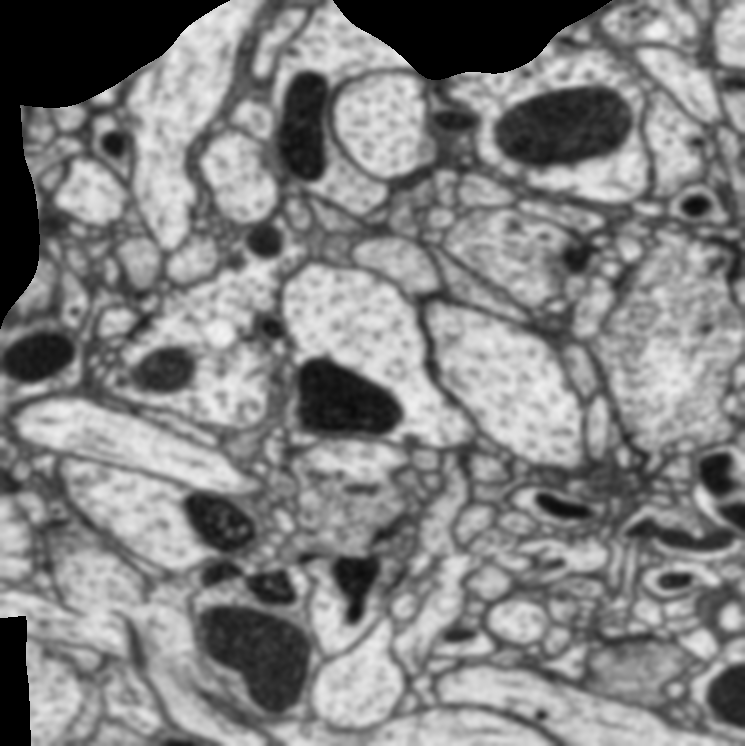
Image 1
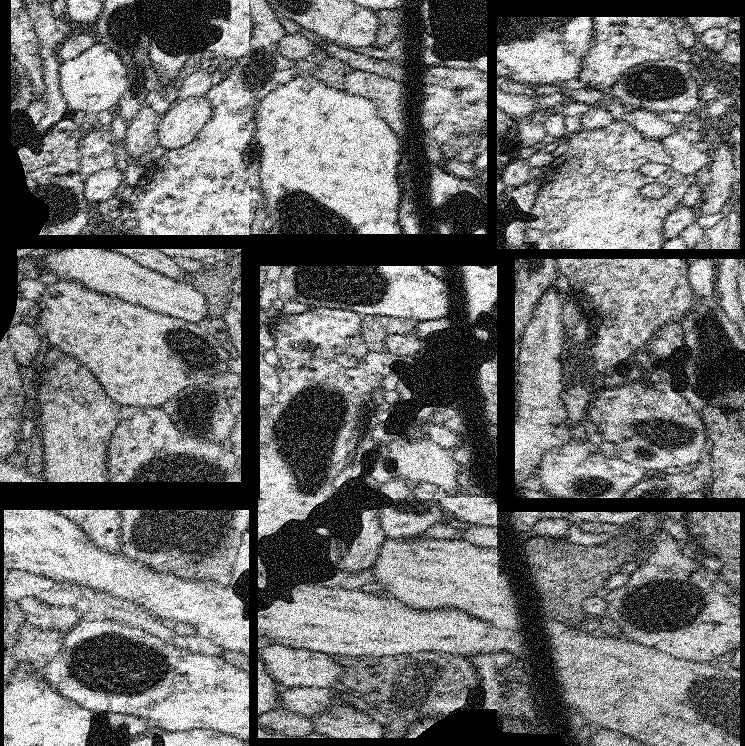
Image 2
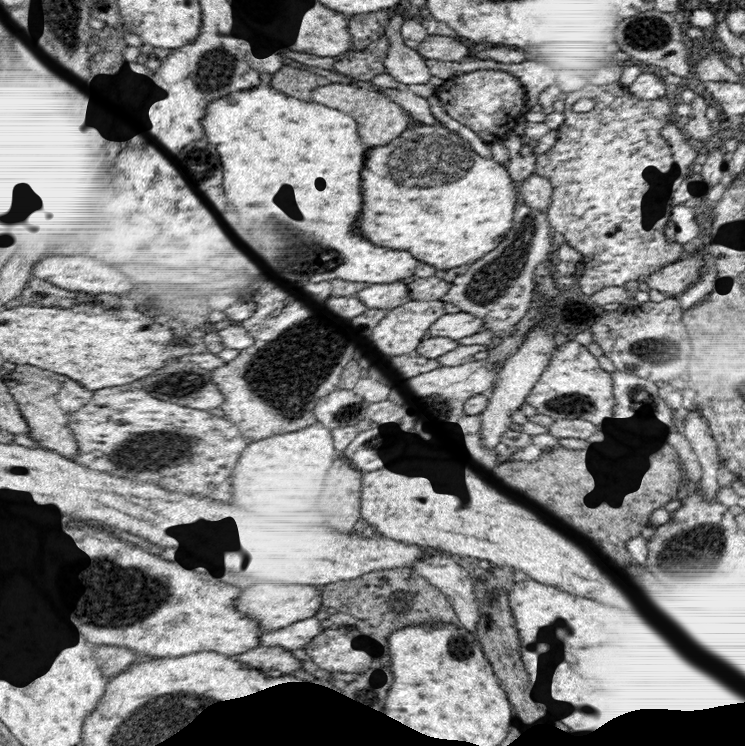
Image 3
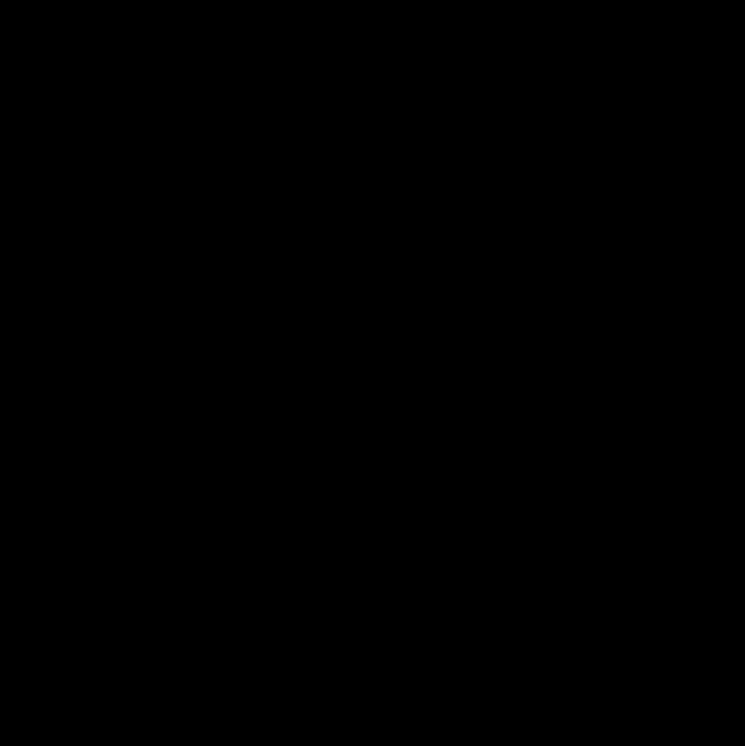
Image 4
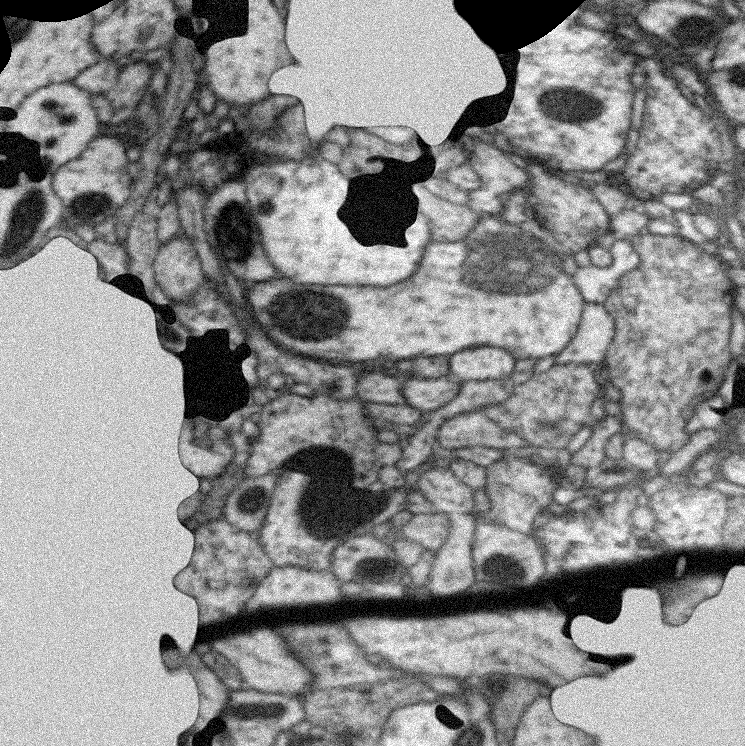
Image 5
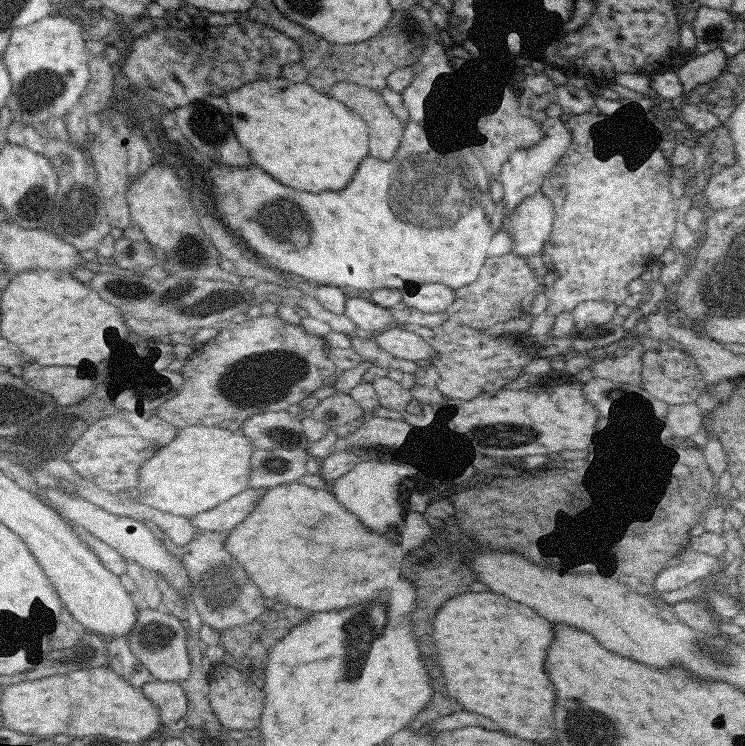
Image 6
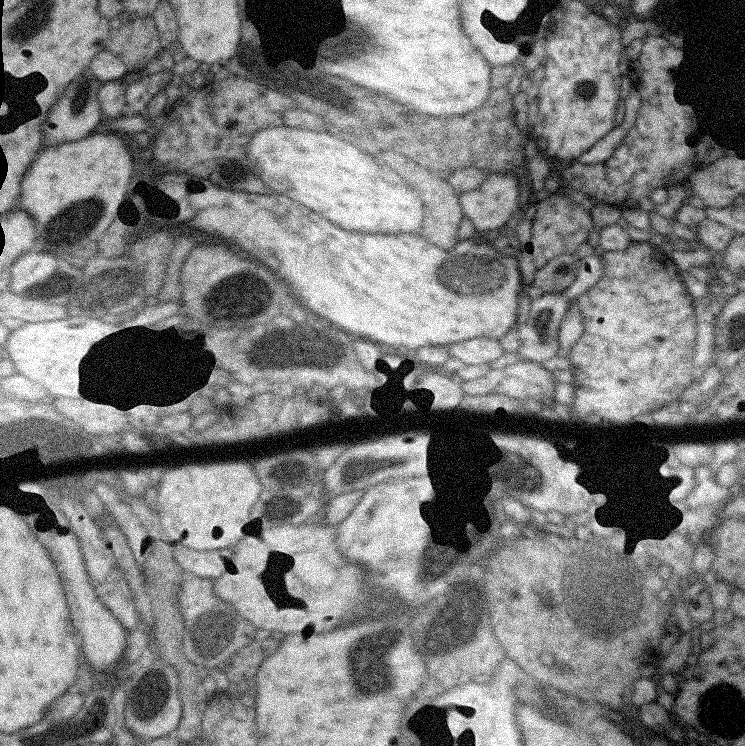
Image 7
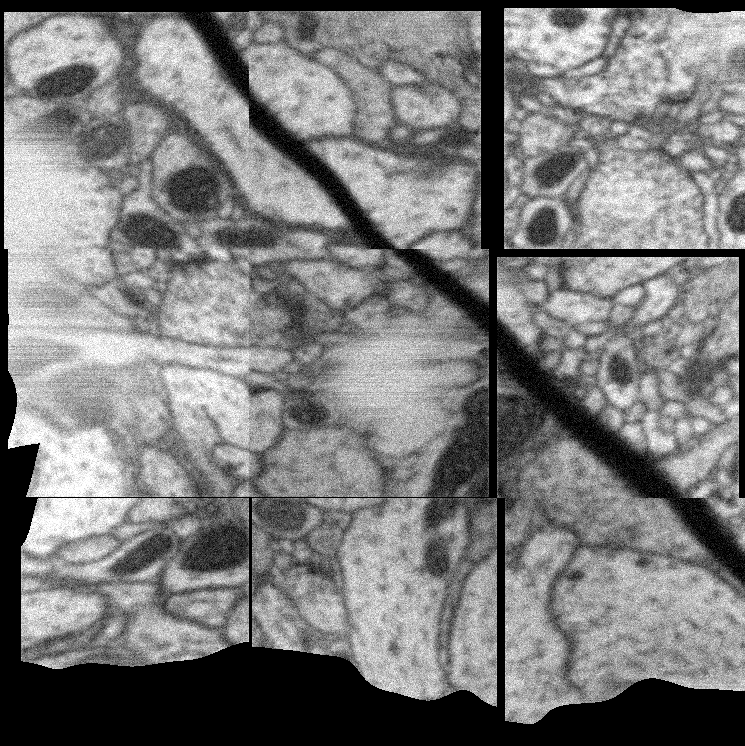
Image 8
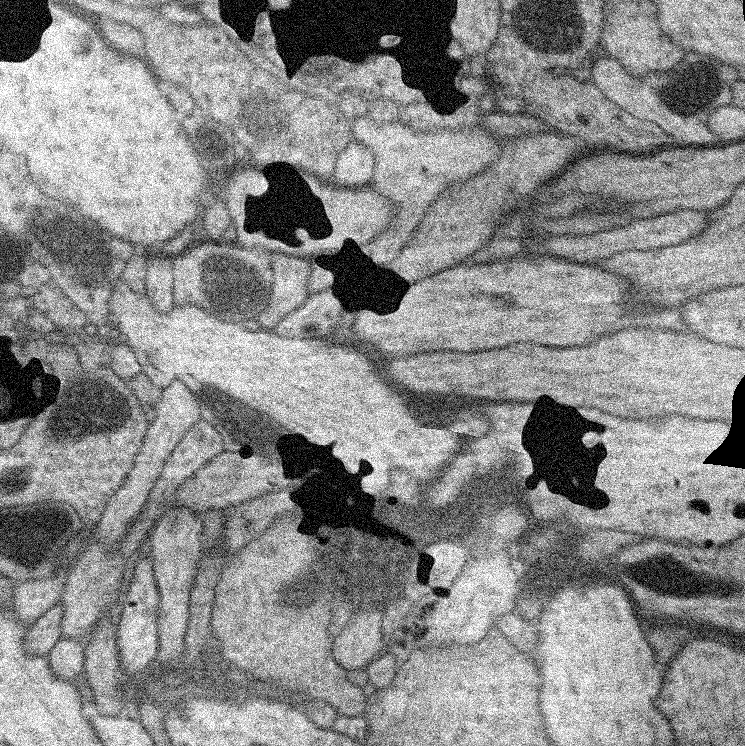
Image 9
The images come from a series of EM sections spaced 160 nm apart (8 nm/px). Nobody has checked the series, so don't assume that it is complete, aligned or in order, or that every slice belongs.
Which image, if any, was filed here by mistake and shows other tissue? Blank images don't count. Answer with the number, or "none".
9

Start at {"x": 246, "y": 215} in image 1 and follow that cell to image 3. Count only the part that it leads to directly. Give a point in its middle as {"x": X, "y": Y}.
{"x": 159, "y": 3}

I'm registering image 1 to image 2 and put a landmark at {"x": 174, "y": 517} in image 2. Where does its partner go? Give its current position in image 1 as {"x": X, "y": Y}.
{"x": 244, "y": 637}

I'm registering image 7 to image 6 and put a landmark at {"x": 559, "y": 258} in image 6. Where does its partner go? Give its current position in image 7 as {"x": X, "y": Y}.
{"x": 581, "y": 377}

